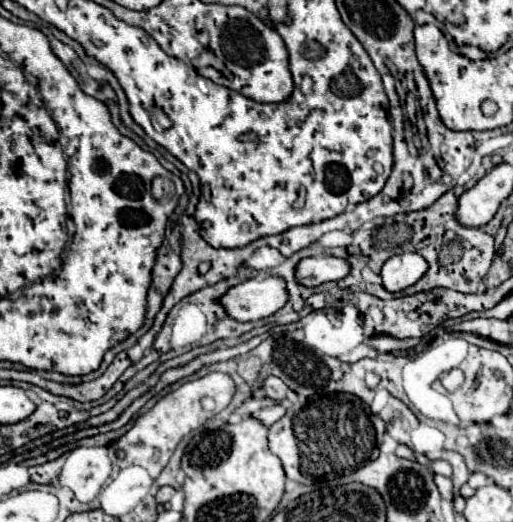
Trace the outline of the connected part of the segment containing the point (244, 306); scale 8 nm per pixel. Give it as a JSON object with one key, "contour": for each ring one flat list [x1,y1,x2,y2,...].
{"contour":[[280,277,242,281,218,299,228,317,236,321,256,321,268,317,282,309,286,301,288,295]]}

